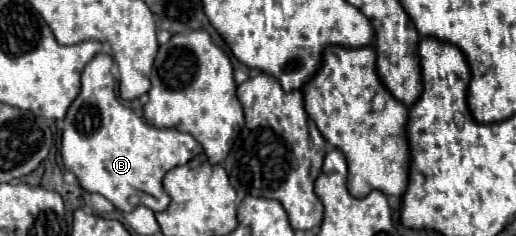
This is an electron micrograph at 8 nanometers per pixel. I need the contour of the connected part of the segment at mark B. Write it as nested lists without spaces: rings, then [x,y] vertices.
[[[95,55],[81,73],[81,93],[67,109],[61,135],[61,157],[79,185],[87,193],[107,197],[119,211],[131,213],[143,204],[151,211],[165,211],[169,195],[161,181],[167,171],[185,165],[203,153],[193,135],[177,129],[157,129],[123,107],[115,94],[115,77],[111,75],[111,55]]]

